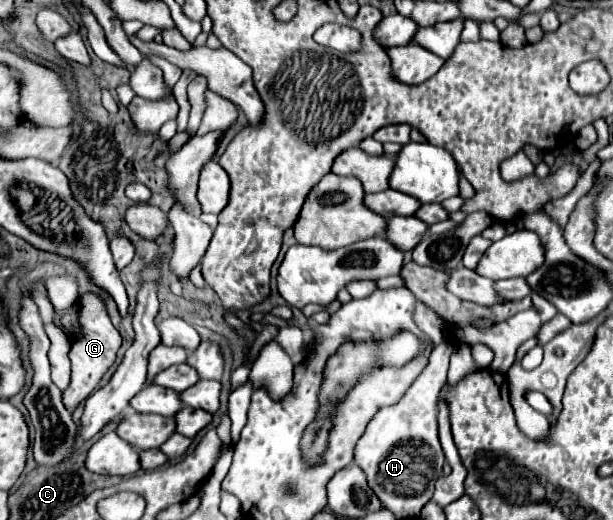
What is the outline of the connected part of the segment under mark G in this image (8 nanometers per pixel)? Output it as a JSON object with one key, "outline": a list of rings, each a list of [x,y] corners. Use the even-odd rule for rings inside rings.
{"outline":[[[89,292],[81,296],[79,304],[79,312],[77,312],[77,324],[79,324],[79,334],[71,336],[71,384],[67,386],[67,390],[63,392],[63,404],[69,412],[73,412],[79,402],[83,402],[99,384],[99,380],[103,378],[103,374],[111,368],[111,364],[115,362],[117,350],[121,346],[121,336],[117,332],[117,328],[111,324],[111,318],[107,314],[107,306],[103,304],[103,300]]]}

